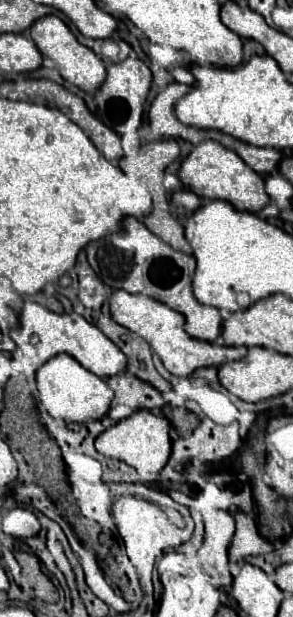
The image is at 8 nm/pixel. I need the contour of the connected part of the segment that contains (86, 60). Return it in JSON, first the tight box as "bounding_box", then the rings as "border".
{"bounding_box":[30,16,104,92],"border":[[[42,16],[38,18],[32,26],[30,26],[30,38],[34,42],[34,46],[38,46],[38,52],[42,56],[50,56],[58,70],[60,70],[60,76],[88,92],[94,92],[96,86],[100,86],[100,82],[104,80],[104,64],[100,62],[100,58],[86,46],[82,46],[76,36],[66,28],[66,24],[58,18],[58,16]]]}

